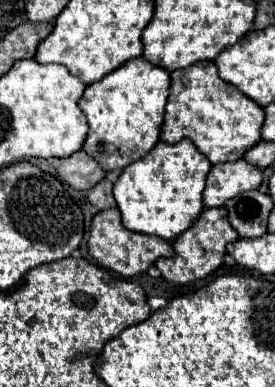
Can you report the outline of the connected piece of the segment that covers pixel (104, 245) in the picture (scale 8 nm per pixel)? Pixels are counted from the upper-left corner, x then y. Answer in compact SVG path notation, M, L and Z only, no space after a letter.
M117 208L111 210L103 210L93 218L93 226L91 226L91 236L89 236L89 252L91 256L97 260L99 266L113 270L125 278L133 278L137 274L147 272L159 258L171 258L173 246L161 238L153 238L153 236L145 236L145 234L137 234L137 232L129 232L123 228L121 224L121 214Z

